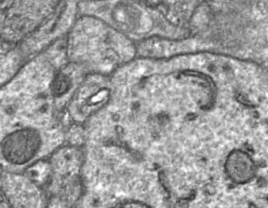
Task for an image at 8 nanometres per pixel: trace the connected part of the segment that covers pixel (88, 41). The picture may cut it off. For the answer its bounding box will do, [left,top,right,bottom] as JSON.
[66,16,137,76]

